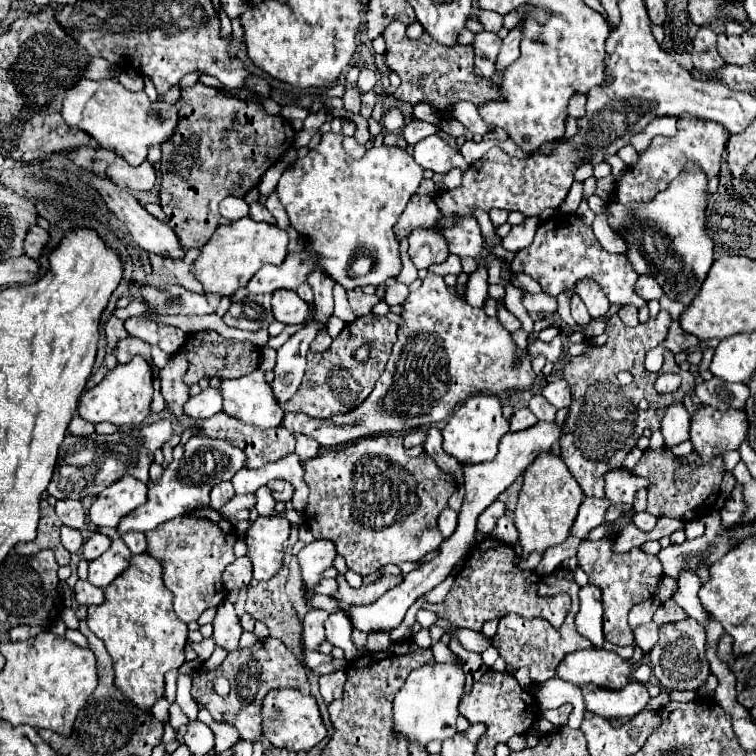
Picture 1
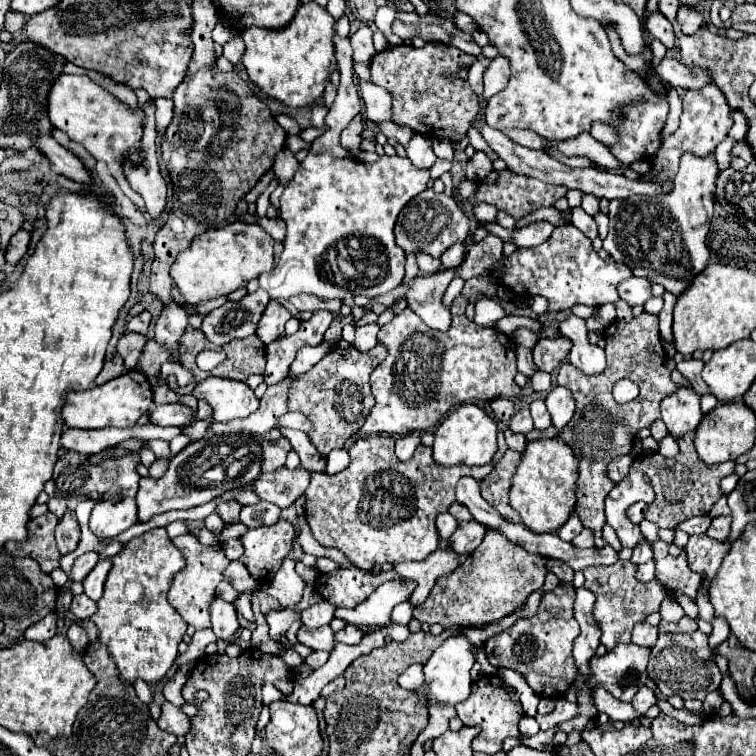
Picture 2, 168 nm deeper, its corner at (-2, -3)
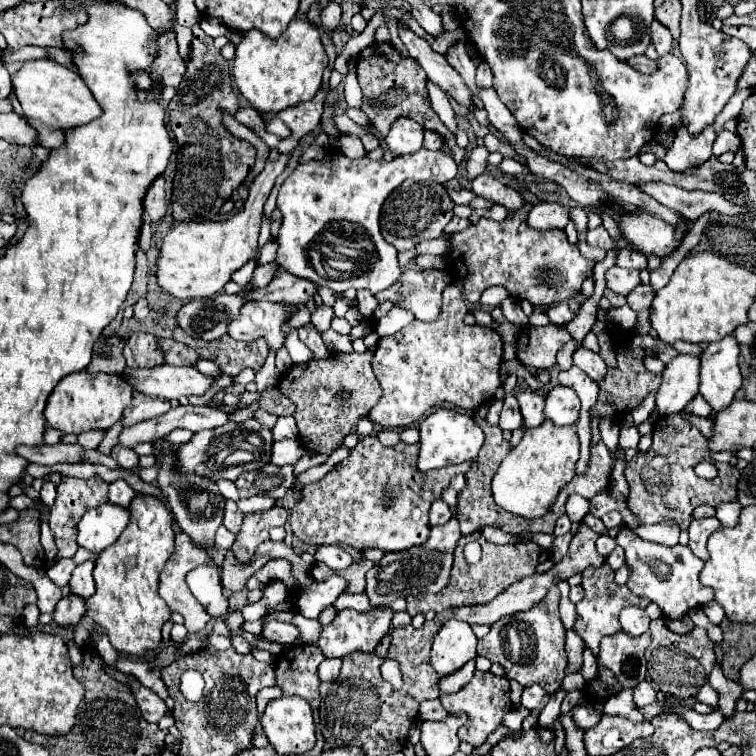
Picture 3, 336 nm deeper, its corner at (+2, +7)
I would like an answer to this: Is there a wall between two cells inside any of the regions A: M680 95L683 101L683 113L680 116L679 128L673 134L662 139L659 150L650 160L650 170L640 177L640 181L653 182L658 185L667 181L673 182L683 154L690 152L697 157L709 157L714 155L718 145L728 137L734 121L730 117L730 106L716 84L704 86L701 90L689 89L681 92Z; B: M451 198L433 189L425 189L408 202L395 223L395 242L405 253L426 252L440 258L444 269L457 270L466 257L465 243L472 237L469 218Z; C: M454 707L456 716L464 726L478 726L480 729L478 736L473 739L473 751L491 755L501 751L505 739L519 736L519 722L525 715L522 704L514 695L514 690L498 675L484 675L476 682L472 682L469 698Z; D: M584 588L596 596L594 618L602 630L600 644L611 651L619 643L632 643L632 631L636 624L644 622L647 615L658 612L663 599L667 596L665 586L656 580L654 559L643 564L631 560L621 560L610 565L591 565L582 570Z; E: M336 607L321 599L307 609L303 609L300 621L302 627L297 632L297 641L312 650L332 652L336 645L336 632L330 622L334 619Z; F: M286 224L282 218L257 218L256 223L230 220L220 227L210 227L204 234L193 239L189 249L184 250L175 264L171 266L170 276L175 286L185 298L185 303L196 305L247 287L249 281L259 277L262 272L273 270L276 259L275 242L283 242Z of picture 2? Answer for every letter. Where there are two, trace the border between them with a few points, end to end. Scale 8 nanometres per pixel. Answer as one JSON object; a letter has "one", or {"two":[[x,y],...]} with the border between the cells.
{"A":"one","B":{"two":[[464,245],[457,242],[451,245],[440,257]]},"C":"one","D":{"two":[[638,565],[635,575],[640,580],[648,581],[653,578],[655,579]]},"E":{"two":[[329,624],[325,623],[313,629],[302,627]]},"F":{"two":[[256,223],[266,231],[276,241]]}}

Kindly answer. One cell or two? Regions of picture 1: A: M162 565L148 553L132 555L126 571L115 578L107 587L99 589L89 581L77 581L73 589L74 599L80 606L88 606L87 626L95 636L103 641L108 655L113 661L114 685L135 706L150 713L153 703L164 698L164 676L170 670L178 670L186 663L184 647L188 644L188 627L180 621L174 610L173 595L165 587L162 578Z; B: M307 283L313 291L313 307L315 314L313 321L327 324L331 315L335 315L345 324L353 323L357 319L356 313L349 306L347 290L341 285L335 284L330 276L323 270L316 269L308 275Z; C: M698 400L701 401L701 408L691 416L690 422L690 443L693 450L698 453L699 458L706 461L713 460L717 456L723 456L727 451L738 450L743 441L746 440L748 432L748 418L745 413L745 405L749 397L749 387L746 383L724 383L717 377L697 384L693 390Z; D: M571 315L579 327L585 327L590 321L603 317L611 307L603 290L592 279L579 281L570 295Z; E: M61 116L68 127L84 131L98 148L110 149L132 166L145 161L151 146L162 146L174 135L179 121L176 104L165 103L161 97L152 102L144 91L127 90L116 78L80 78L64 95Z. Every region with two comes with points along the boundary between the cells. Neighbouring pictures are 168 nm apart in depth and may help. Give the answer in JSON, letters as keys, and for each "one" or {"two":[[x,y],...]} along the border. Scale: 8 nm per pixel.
{"A":{"two":[[102,589],[104,599],[97,605],[88,606]]},"B":{"two":[[335,284],[333,286],[333,314]]},"C":{"two":[[702,405],[707,404],[721,410],[728,408],[743,410]]},"D":{"two":[[574,294],[576,293],[579,296],[592,319]]},"E":"one"}

